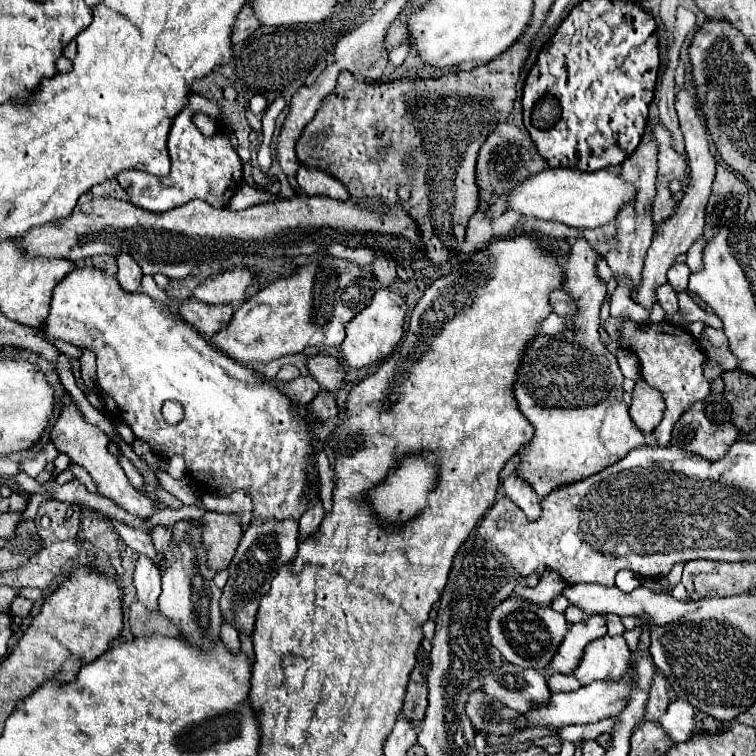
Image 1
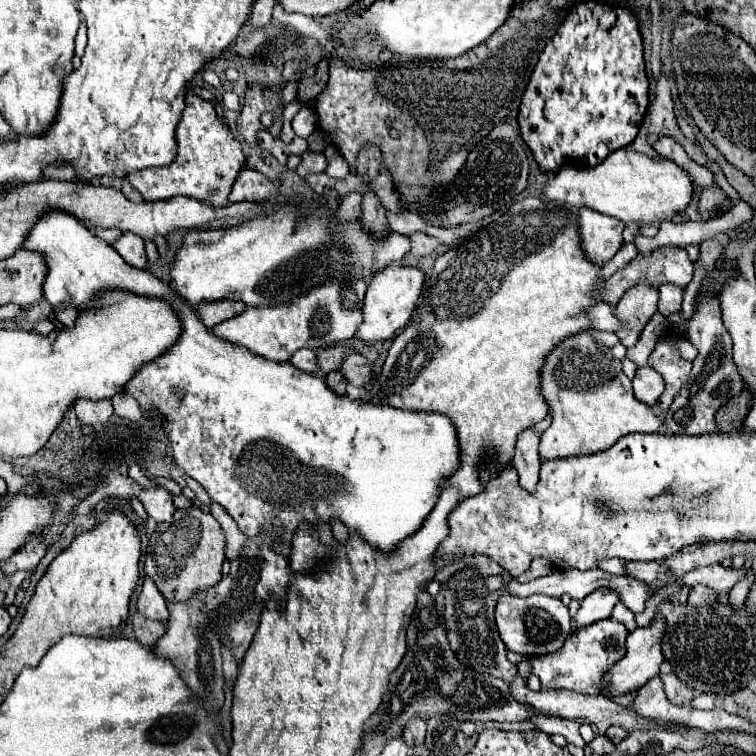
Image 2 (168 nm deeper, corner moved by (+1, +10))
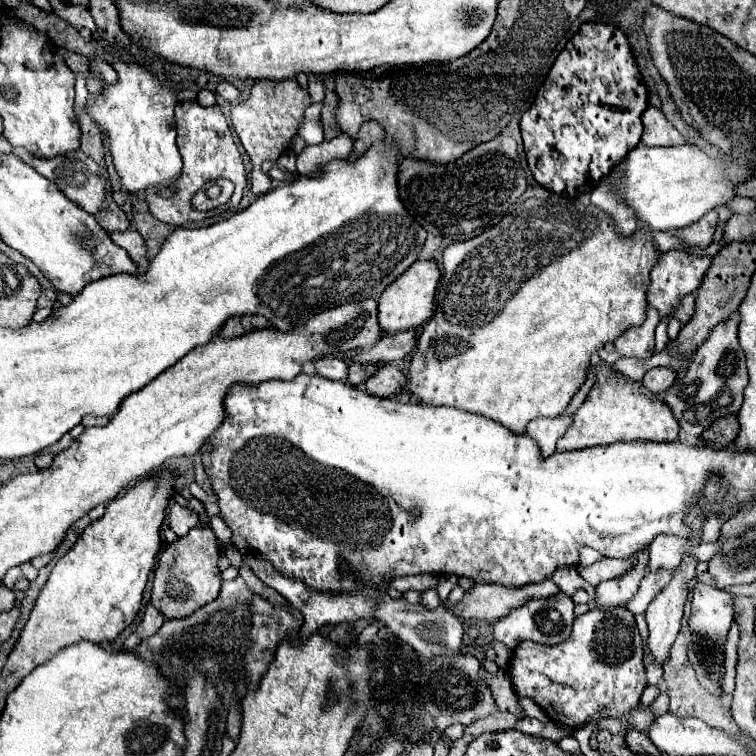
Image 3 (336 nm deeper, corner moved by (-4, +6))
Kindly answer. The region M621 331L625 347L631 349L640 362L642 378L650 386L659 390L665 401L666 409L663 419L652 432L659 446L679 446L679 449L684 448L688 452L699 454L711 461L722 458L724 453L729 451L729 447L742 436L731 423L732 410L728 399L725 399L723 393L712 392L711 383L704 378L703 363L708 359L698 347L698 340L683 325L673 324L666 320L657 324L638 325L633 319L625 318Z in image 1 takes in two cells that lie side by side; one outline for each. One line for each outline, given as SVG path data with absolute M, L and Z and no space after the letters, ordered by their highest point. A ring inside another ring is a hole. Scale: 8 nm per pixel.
M625 318L621 331L625 347L631 349L640 362L642 378L663 395L666 409L663 419L652 433L659 446L669 446L672 430L680 414L692 403L707 398L711 393L711 383L703 375L703 363L708 359L698 347L698 340L681 324L665 320L657 324L638 325L633 319Z
M711 391L707 398L692 403L683 414L680 414L671 433L670 445L679 446L679 449L684 448L688 452L699 454L711 461L719 460L737 439L742 438L731 423L731 413L730 403L728 399L725 399L723 393Z

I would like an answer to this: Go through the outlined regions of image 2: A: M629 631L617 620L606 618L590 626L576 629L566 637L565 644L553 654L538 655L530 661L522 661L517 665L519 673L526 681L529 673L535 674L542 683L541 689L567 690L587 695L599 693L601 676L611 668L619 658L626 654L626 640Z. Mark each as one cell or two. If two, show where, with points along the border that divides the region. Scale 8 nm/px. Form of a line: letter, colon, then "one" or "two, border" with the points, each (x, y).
A: one

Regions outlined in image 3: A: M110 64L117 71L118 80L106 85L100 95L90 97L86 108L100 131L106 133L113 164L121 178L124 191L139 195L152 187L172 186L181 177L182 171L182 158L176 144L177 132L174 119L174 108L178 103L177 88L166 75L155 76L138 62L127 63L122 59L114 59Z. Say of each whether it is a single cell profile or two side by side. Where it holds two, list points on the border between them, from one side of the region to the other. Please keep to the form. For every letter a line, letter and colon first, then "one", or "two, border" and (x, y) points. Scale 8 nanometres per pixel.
A: one

